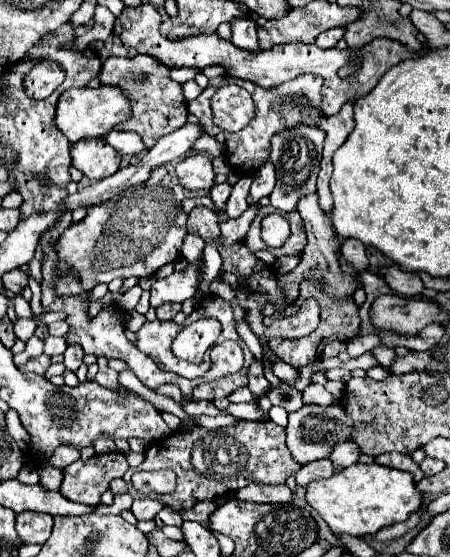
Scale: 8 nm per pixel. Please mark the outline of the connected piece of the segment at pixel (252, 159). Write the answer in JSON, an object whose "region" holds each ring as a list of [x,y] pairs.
{"region":[[[231,76],[225,77],[221,85],[238,84],[242,88],[246,88],[256,104],[256,116],[250,122],[250,126],[246,126],[244,130],[230,134],[226,132],[226,158],[230,162],[230,166],[240,174],[240,176],[248,176],[254,170],[258,170],[266,160],[270,160],[270,138],[282,130],[290,130],[290,126],[298,126],[298,124],[310,124],[316,126],[322,118],[328,118],[322,114],[322,78],[318,76],[298,76],[296,80],[284,82],[280,86],[274,88],[262,88],[256,86],[254,82],[246,82]]]}

